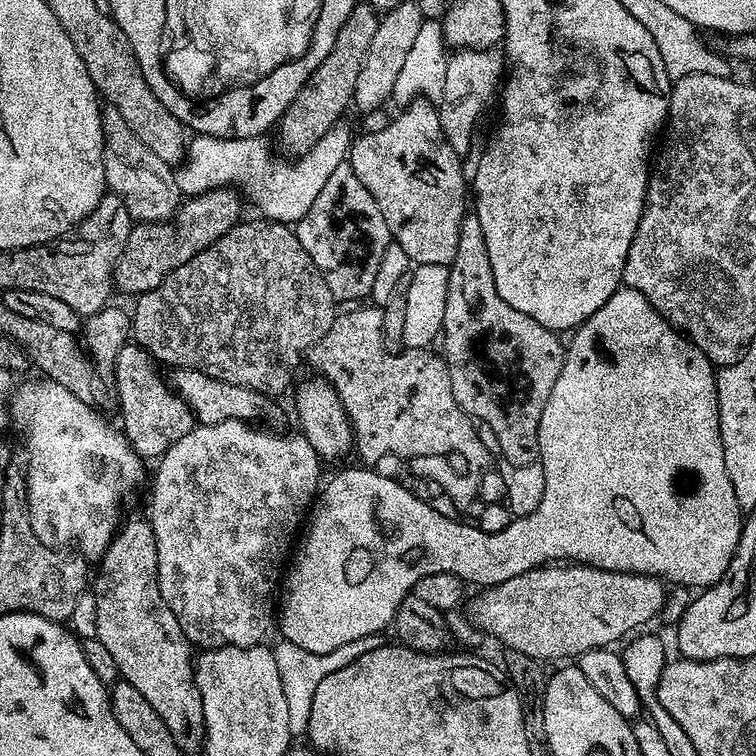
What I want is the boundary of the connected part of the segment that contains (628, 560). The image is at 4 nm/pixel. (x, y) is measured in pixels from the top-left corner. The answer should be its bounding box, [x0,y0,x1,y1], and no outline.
[278,286,746,654]

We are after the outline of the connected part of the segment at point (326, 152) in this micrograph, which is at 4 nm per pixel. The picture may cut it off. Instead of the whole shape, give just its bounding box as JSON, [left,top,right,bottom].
[175,122,353,226]

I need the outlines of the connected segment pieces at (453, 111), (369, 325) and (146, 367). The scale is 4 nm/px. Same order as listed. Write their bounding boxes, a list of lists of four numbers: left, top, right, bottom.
[[438,47,506,157],[314,306,480,465],[116,342,194,458]]

